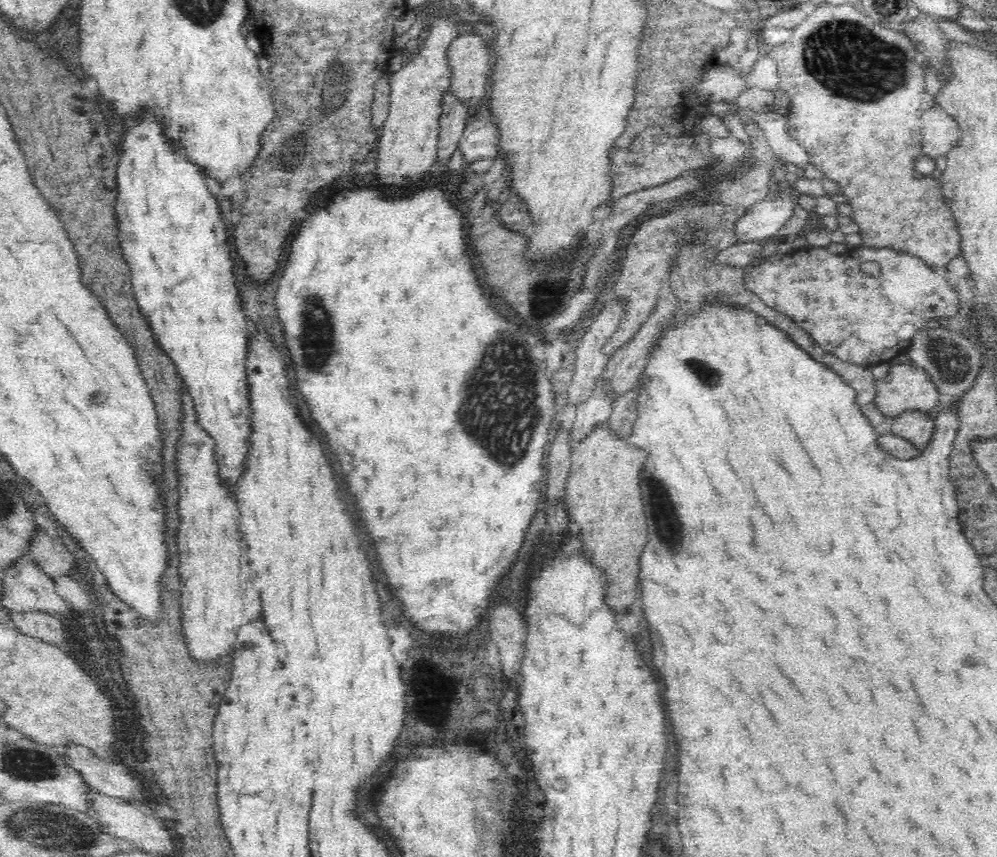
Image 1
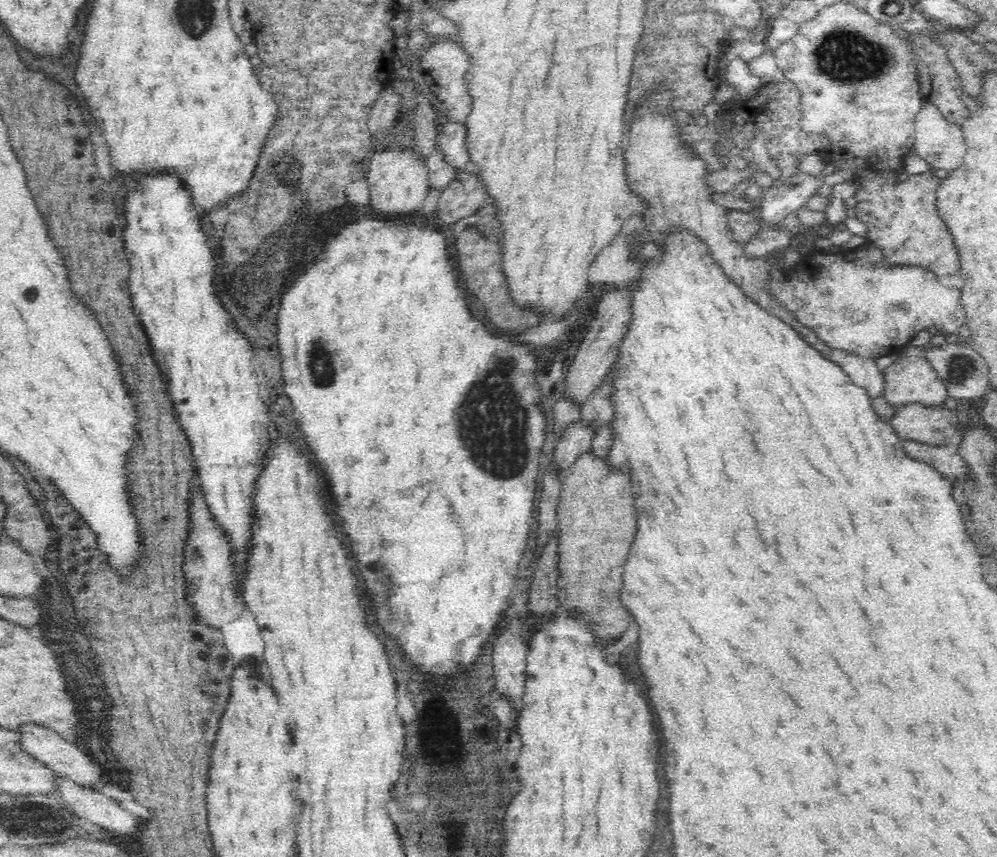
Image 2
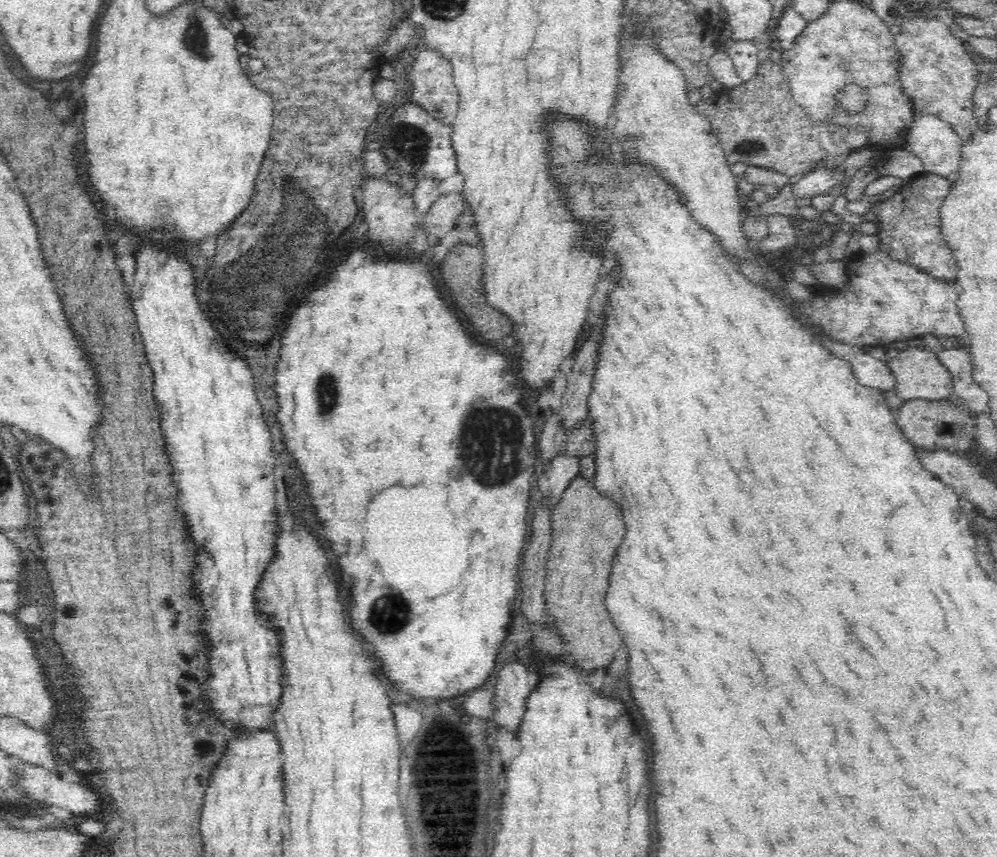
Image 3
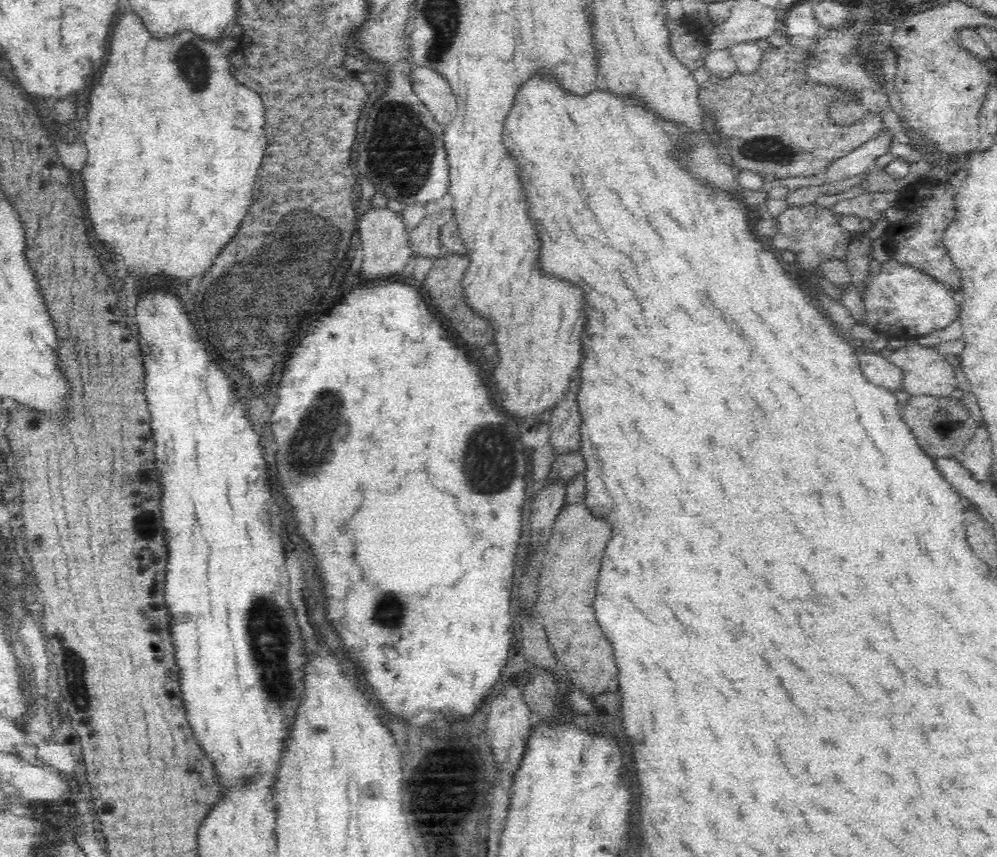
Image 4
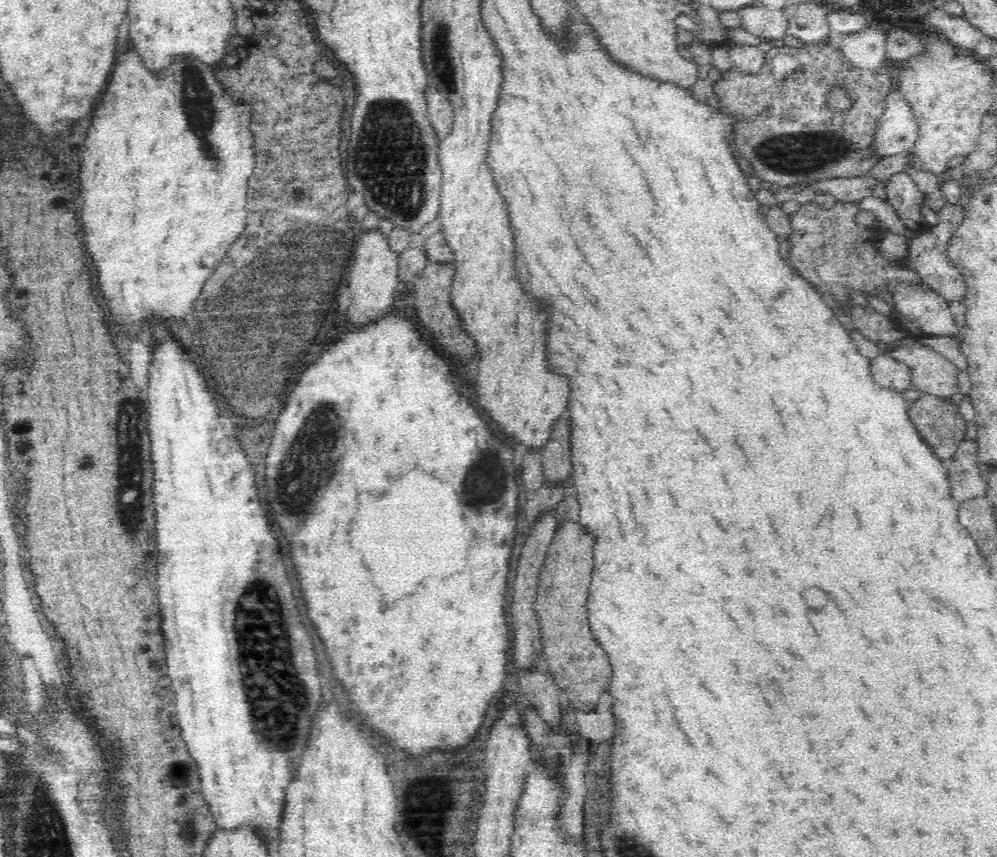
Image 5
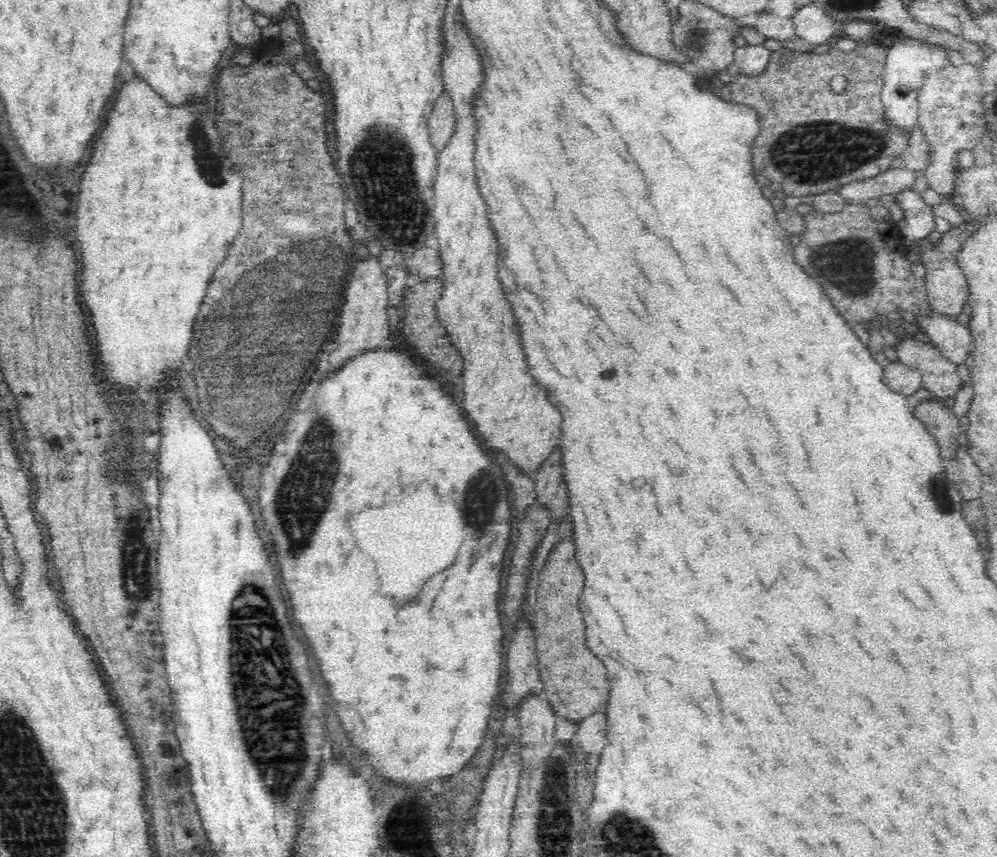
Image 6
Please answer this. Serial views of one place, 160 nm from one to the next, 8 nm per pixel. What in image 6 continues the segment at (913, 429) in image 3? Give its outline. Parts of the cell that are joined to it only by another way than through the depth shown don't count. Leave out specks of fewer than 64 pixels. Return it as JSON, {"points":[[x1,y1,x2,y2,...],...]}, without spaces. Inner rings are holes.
{"points":[[924,400,916,406,914,414,932,433,941,450,942,458,949,462,958,454,959,418,938,400]]}

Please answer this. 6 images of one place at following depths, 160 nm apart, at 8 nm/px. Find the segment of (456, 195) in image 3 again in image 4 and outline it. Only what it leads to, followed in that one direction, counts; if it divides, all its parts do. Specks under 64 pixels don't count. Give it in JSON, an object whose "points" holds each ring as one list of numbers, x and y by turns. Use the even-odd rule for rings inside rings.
{"points":[[446,208,442,211,434,211,433,214,427,215,422,222,412,230,408,235,410,240,410,249,414,258,434,258,443,255,440,247,440,226,436,220,444,219,446,222,452,220,451,209]]}

